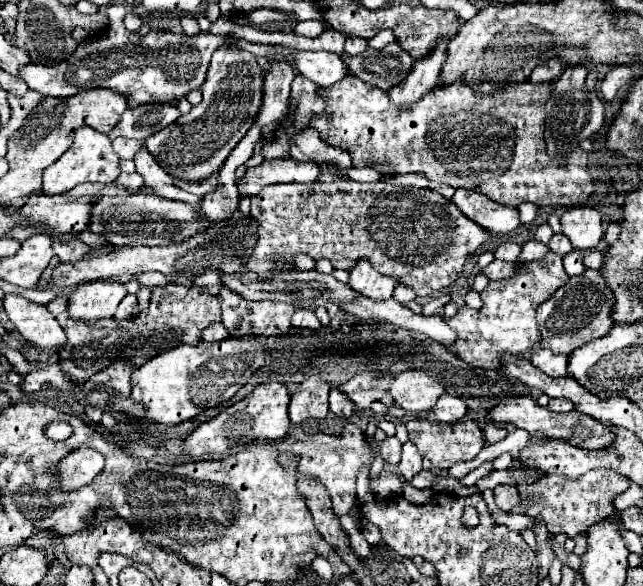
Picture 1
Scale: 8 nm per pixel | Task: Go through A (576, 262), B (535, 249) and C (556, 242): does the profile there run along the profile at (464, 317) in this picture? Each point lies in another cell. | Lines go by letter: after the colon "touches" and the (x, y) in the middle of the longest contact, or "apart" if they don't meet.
A: touches (564, 268)
B: touches (533, 260)
C: touches (555, 253)

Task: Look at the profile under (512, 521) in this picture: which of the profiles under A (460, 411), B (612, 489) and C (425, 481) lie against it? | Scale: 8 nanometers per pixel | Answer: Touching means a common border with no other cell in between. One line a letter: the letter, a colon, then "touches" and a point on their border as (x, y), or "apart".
A: apart
B: touches (529, 517)
C: apart

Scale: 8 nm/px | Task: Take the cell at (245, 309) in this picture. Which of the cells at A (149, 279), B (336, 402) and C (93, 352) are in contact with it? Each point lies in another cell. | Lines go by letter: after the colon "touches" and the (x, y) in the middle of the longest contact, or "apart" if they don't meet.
A: apart
B: apart
C: touches (220, 307)

